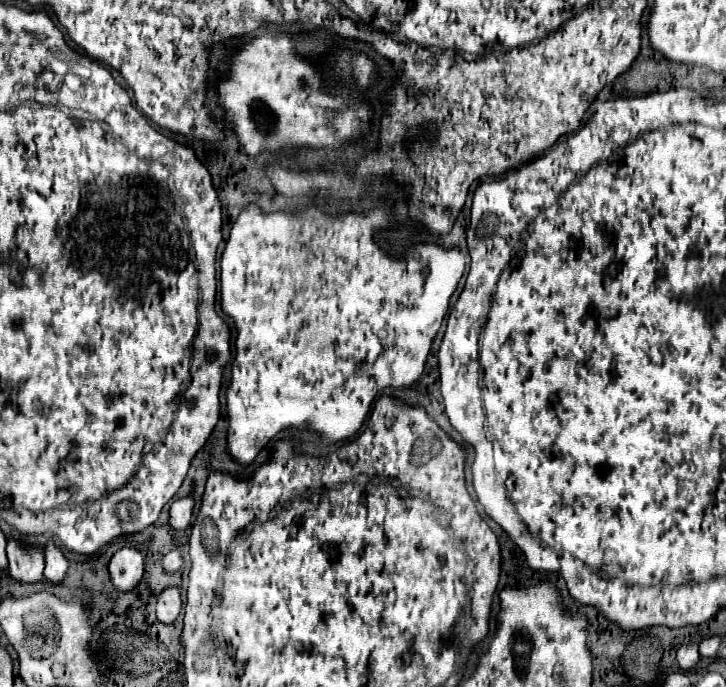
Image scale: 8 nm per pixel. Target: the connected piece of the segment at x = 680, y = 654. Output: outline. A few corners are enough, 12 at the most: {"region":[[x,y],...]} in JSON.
{"region":[[683,645],[677,663],[691,669],[699,661],[699,647]]}

